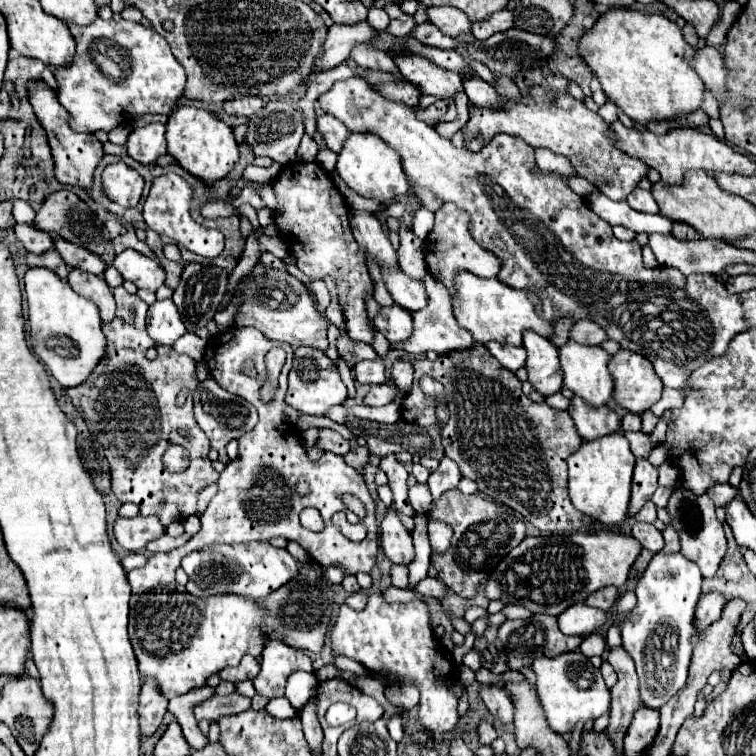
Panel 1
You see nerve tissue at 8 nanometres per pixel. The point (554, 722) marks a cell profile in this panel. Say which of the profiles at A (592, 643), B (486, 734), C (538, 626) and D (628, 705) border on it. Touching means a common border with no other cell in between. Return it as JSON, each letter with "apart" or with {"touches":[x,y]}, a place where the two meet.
{"A":{"touches":[583,654]},"B":"apart","C":{"touches":[552,657]},"D":{"touches":[610,699]}}

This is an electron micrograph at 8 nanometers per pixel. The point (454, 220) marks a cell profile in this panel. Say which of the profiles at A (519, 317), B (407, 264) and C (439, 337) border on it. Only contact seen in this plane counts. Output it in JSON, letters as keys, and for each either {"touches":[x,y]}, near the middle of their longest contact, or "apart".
{"A":{"touches":[471,273]},"B":{"touches":[423,257]},"C":{"touches":[442,284]}}

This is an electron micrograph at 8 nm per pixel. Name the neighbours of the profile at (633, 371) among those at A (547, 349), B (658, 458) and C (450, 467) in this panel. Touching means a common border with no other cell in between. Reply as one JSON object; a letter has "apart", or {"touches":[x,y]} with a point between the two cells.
{"A":"apart","B":"apart","C":"apart"}

